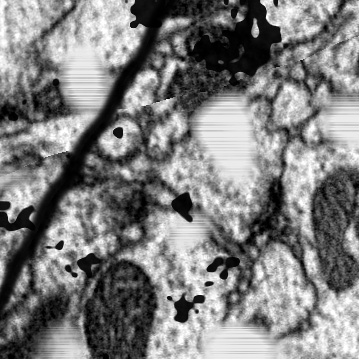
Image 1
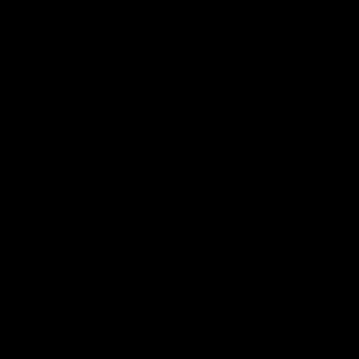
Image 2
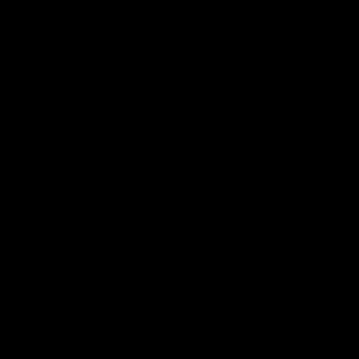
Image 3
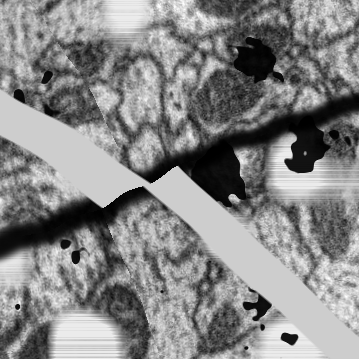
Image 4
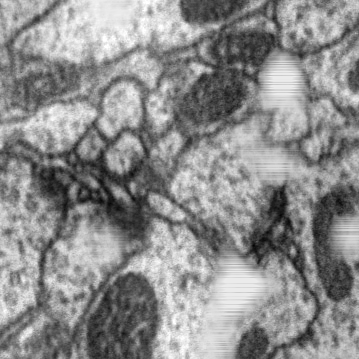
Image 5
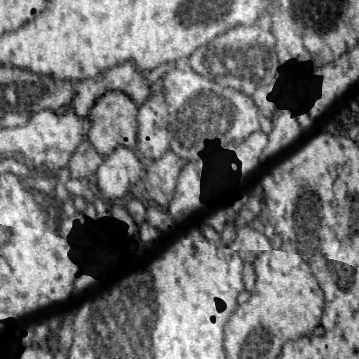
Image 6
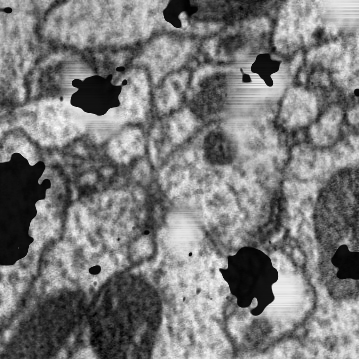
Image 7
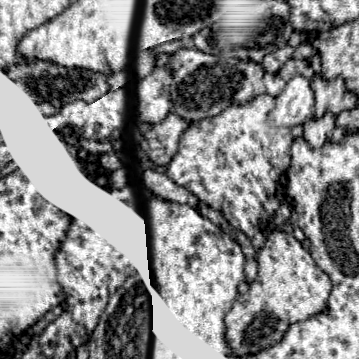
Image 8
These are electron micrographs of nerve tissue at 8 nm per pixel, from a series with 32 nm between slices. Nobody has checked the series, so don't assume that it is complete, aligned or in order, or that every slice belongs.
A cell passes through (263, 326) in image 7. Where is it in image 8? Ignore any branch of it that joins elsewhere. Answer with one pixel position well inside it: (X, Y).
(292, 288)

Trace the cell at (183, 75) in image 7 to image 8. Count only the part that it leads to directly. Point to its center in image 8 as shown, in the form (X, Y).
(155, 105)

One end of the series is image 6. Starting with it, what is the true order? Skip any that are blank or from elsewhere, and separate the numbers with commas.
6, 8, 5, 4, 1, 7

